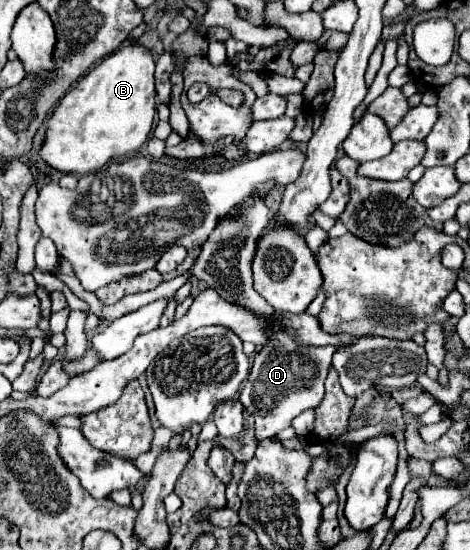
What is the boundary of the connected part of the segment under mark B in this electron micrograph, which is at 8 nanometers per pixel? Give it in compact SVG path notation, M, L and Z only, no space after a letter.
M140 43L122 47L108 55L74 89L70 89L52 111L38 155L60 173L90 175L102 171L112 159L136 153L152 131L156 113L154 59Z

